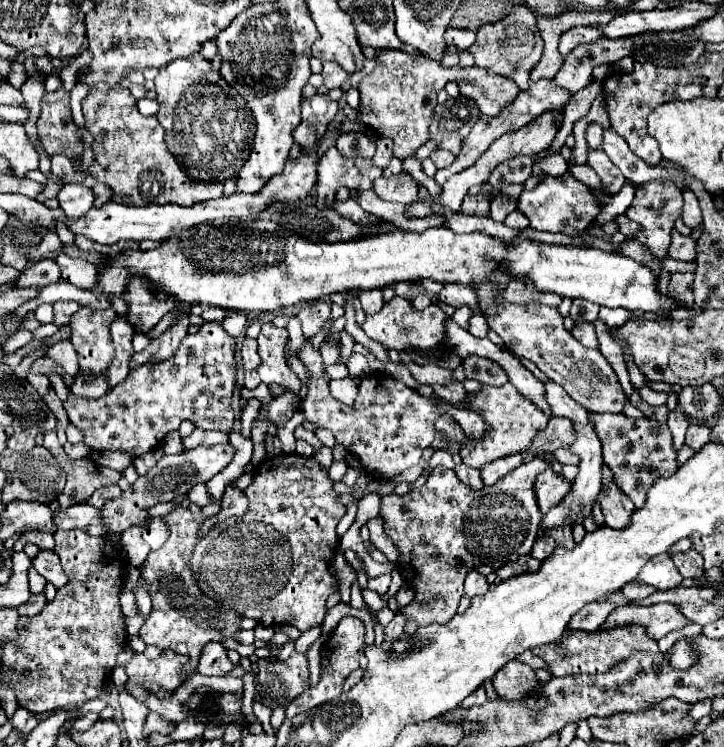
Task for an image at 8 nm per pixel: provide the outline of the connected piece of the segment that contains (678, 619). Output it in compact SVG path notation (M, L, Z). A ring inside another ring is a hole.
M627 604L627 606L615 608L609 614L609 618L603 624L603 628L629 626L629 624L643 626L645 628L645 634L649 638L659 640L665 634L691 624L691 620L687 620L673 604L653 604L653 606Z

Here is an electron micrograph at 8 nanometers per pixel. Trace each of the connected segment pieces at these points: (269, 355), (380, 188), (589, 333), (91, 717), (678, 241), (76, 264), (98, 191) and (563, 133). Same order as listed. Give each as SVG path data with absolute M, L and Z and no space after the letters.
M271 322L263 324L261 334L257 338L259 342L259 356L261 356L261 366L257 368L261 382L263 384L279 384L285 390L301 390L299 378L295 372L289 370L285 362L285 344L287 344L287 330L277 328Z
M391 176L391 178L377 178L373 182L373 190L381 200L411 204L417 200L417 182L409 176Z
M577 322L575 328L573 328L573 336L587 348L599 348L595 328L593 328L591 322Z
M87 712L80 716L77 720L75 720L75 724L73 724L73 730L79 731L87 731L93 724L99 720L99 713L95 712Z
M673 230L673 240L669 246L669 254L675 260L683 260L683 262L695 262L695 254L697 254L697 242L691 236L683 236L677 230Z
M59 252L55 254L55 262L61 270L59 282L69 282L77 288L93 288L97 282L97 268L87 260L73 260L71 256Z
M95 184L95 186L93 186L93 194L95 194L95 202L93 202L95 206L103 206L103 204L111 198L111 196L109 196L111 192L109 192L109 188L107 188L105 184Z
M593 80L589 86L574 94L573 102L569 104L569 108L565 108L565 114L563 114L563 128L559 130L561 138L567 138L573 132L573 124L589 112L589 106L591 106L593 98L597 94L601 94L601 90L603 90L603 86Z

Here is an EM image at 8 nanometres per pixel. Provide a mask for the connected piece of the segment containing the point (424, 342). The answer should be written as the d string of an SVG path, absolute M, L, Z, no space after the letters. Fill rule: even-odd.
M395 296L385 306L373 316L367 316L363 322L365 334L383 344L385 348L395 348L395 350L419 350L419 348L435 348L445 342L445 332L443 332L443 322L445 322L445 312L437 306L431 304L425 310L415 310L407 298Z

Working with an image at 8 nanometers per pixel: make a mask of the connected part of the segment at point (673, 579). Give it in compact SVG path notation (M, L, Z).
M669 554L655 556L651 562L647 562L647 566L643 566L643 570L637 578L637 582L651 584L657 590L673 590L673 588L681 586L681 580L683 580L683 576L675 568Z

